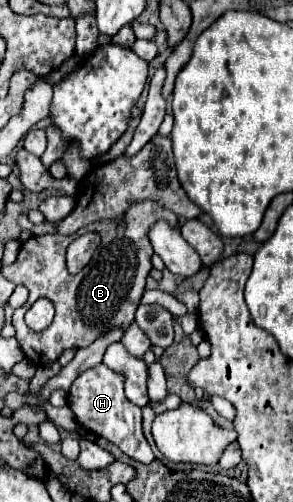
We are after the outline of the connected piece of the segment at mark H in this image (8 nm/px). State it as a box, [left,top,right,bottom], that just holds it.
[67,365,153,463]

